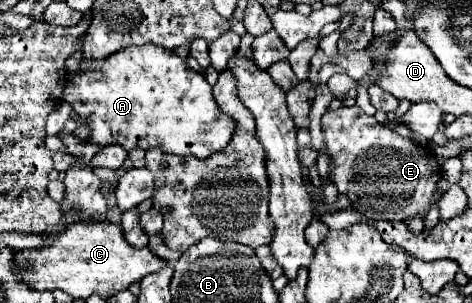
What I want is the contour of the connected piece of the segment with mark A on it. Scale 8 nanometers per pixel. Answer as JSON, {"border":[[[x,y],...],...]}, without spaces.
{"border":[[[154,44],[122,48],[110,54],[100,70],[90,70],[88,74],[74,76],[64,90],[64,100],[70,102],[78,114],[88,118],[92,126],[90,142],[98,146],[120,144],[126,152],[132,148],[158,148],[166,150],[168,154],[208,158],[210,154],[224,150],[236,130],[236,122],[218,110],[218,104],[212,96],[212,86],[208,84],[206,76],[188,68],[184,58]]]}

